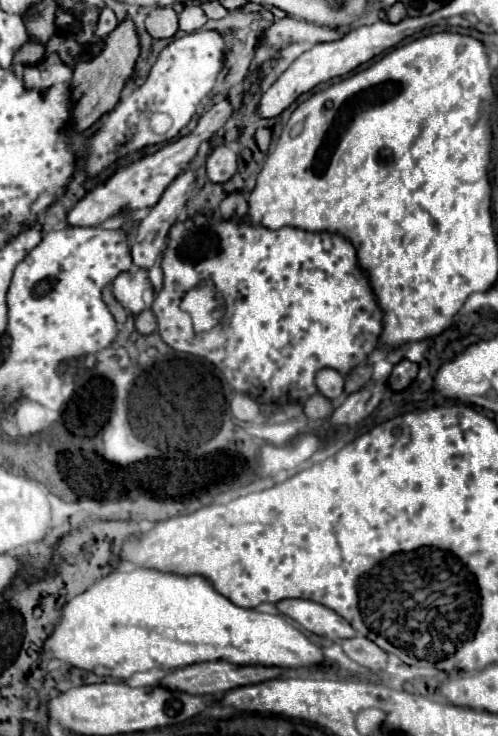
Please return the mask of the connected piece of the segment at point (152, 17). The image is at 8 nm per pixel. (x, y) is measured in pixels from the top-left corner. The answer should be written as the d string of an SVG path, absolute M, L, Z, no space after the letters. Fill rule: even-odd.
M156 8L146 16L144 24L152 38L172 38L178 32L178 14L172 8Z

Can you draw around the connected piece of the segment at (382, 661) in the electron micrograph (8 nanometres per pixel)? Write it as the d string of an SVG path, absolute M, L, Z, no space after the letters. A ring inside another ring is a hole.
M364 636L342 640L342 650L348 658L358 662L362 668L368 668L372 672L386 668L386 652L382 652L374 642L366 640Z

